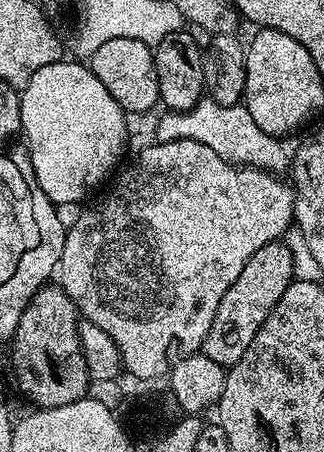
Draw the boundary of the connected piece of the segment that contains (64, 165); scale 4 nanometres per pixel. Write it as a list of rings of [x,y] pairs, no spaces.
[[[63,58],[43,66],[30,78],[20,92],[20,121],[24,127],[28,152],[32,155],[32,164],[36,167],[36,181],[38,186],[42,186],[46,198],[50,198],[57,206],[76,204],[91,188],[98,187],[104,176],[113,175],[117,167],[116,159],[126,152],[125,117],[125,111],[92,73],[87,63],[75,64],[69,58]]]

